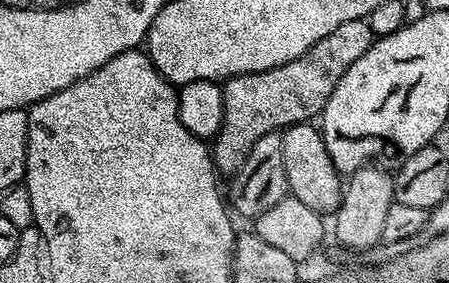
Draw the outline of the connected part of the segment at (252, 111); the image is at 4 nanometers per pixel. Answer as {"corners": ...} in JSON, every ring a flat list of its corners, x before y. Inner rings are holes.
{"corners":[[366,19,344,21,328,37,316,41,303,55,268,69,231,75,221,84,223,119,212,138,214,165,219,172,238,171,256,141,268,131,278,131,291,123,304,123,321,116,328,97,340,77,373,45,376,36]]}

